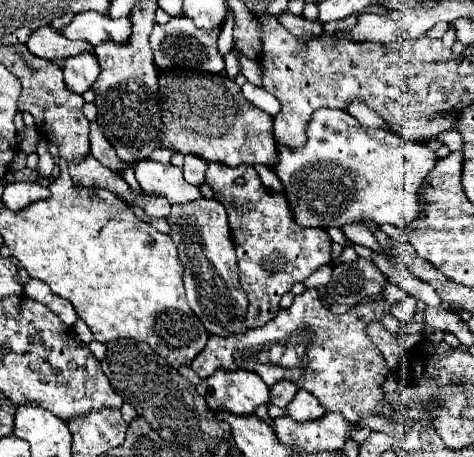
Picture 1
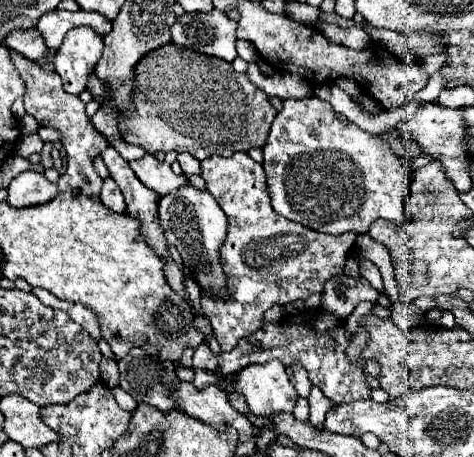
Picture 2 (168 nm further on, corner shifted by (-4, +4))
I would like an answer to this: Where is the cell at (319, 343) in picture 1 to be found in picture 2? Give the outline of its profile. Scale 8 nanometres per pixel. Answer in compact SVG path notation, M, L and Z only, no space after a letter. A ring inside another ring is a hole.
M316 308L316 310L306 310L302 314L286 316L278 322L266 322L264 328L242 338L232 352L214 354L204 342L194 352L194 368L220 370L224 376L228 376L236 374L244 366L264 364L268 360L280 360L284 366L292 366L294 362L298 362L306 368L310 382L322 388L324 396L328 396L334 404L344 404L360 398L370 398L372 392L370 386L366 384L366 374L362 366L352 364L352 360L346 356L348 346L350 338L346 336L346 320L338 318L334 312Z

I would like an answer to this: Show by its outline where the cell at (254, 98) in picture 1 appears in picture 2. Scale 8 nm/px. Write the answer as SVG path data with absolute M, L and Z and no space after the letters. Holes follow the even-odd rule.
M316 96L304 100L286 100L286 104L282 104L282 110L276 114L268 142L264 146L262 166L266 170L274 210L280 216L316 232L364 234L378 218L390 220L398 226L406 222L404 200L408 192L408 178L416 170L412 166L412 158L402 158L394 154L386 140L360 130L350 120L342 120L328 102L322 102Z

